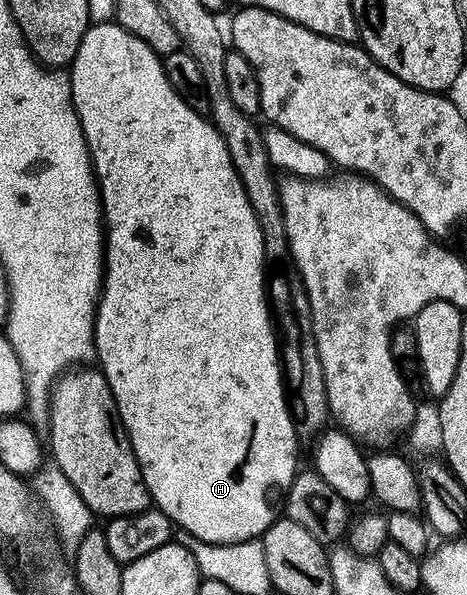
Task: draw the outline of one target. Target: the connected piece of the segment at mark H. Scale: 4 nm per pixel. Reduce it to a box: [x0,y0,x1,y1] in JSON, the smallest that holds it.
[70,23,298,544]

